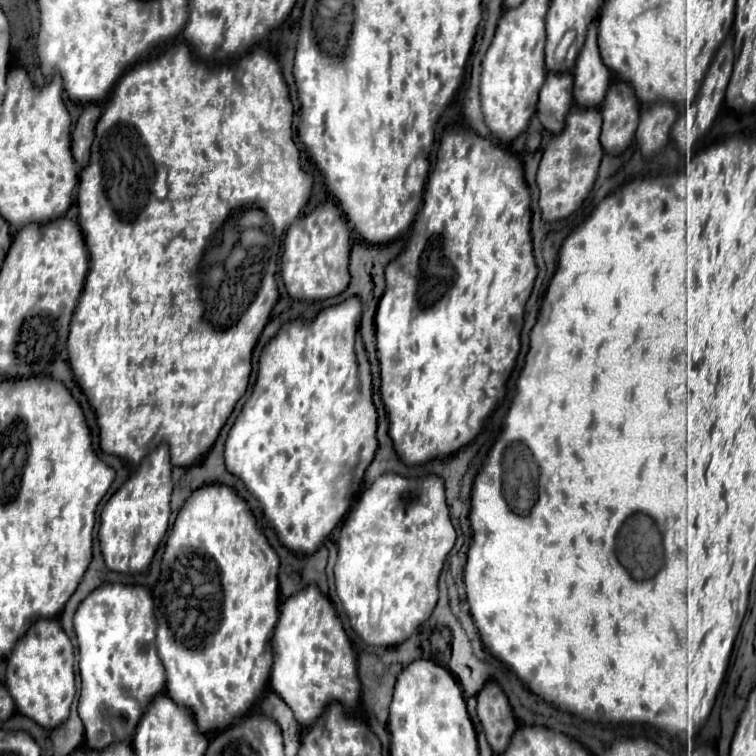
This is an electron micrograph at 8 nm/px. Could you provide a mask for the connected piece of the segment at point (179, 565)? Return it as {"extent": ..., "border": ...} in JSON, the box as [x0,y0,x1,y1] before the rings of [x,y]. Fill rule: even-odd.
{"extent":[152,484,278,734],"border":[[[206,484],[188,496],[168,536],[152,598],[158,622],[156,646],[166,668],[168,696],[194,712],[204,734],[248,714],[264,694],[272,670],[272,650],[266,646],[278,622],[278,554],[258,528],[248,502],[236,490],[224,484]]]}

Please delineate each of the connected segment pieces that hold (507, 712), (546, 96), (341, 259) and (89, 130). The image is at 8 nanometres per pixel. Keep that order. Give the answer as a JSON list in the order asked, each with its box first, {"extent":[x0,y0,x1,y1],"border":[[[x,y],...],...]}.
[{"extent":[478,680,518,754],"border":[[[494,680],[486,682],[478,694],[478,718],[484,726],[492,750],[502,754],[518,724],[504,690]]]},{"extent":[538,72,572,132],"border":[[[548,72],[538,98],[538,116],[542,126],[550,132],[560,132],[560,120],[564,120],[564,112],[568,112],[572,104],[572,74]]]},{"extent":[282,200,350,300],"border":[[[328,200],[310,214],[298,218],[286,232],[282,252],[282,280],[294,300],[324,300],[348,286],[350,228],[336,202]]]},{"extent":[72,104,100,166],"border":[[[84,104],[82,108],[82,114],[76,122],[76,128],[72,132],[72,154],[76,156],[76,162],[80,166],[86,164],[88,160],[88,152],[90,152],[90,146],[92,146],[92,136],[94,136],[94,126],[96,126],[96,120],[100,118],[100,106],[98,104]]]}]

